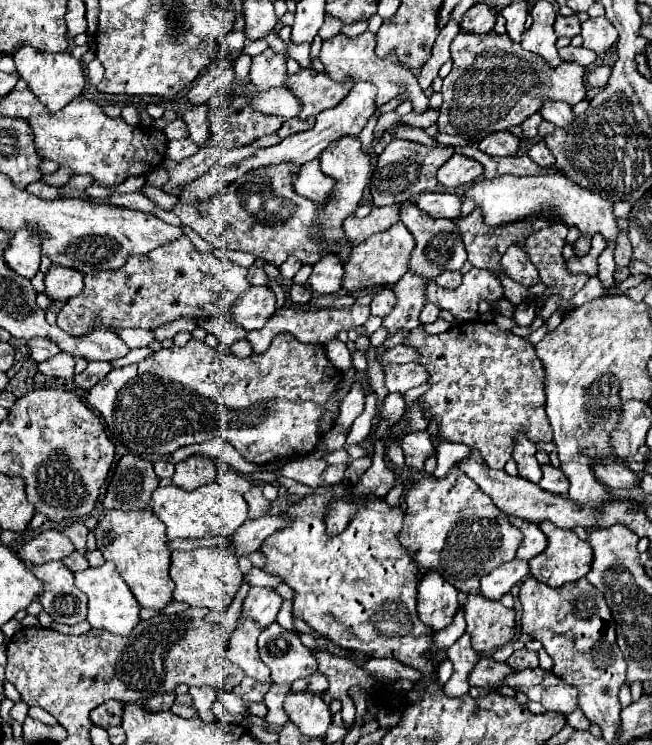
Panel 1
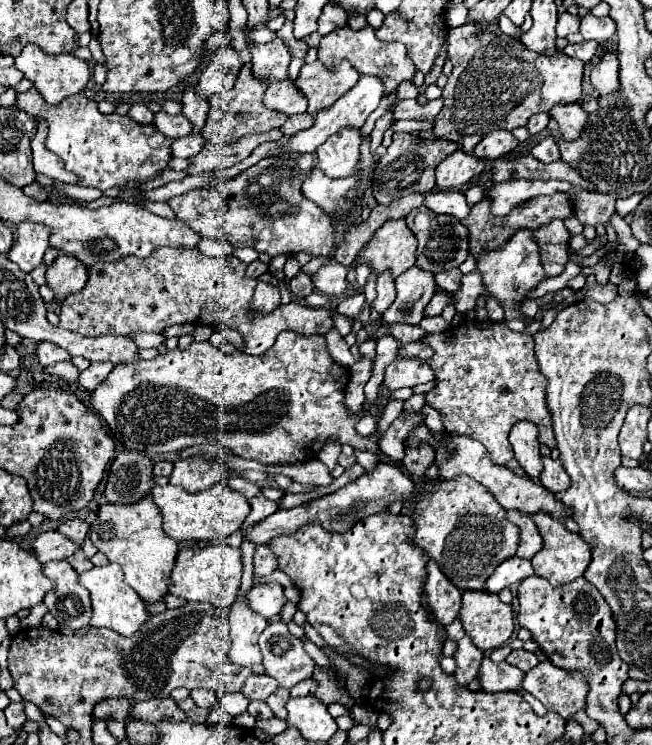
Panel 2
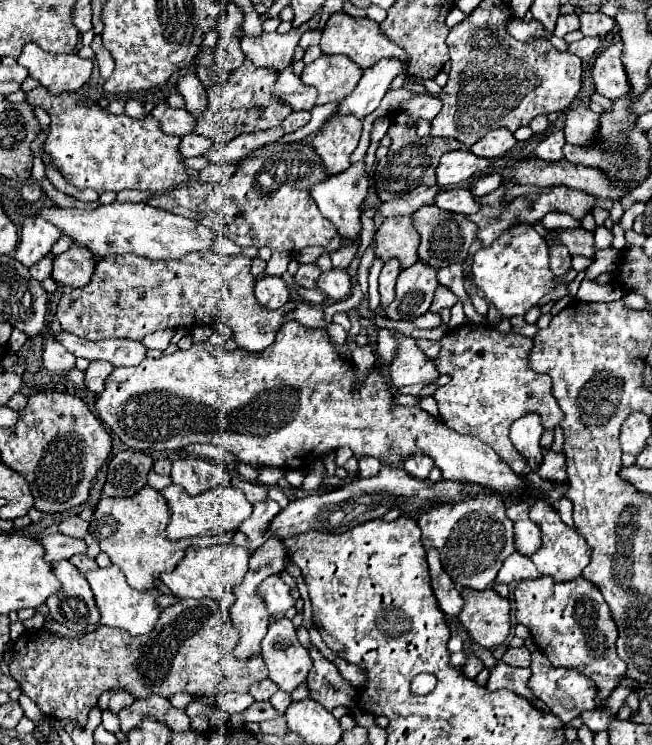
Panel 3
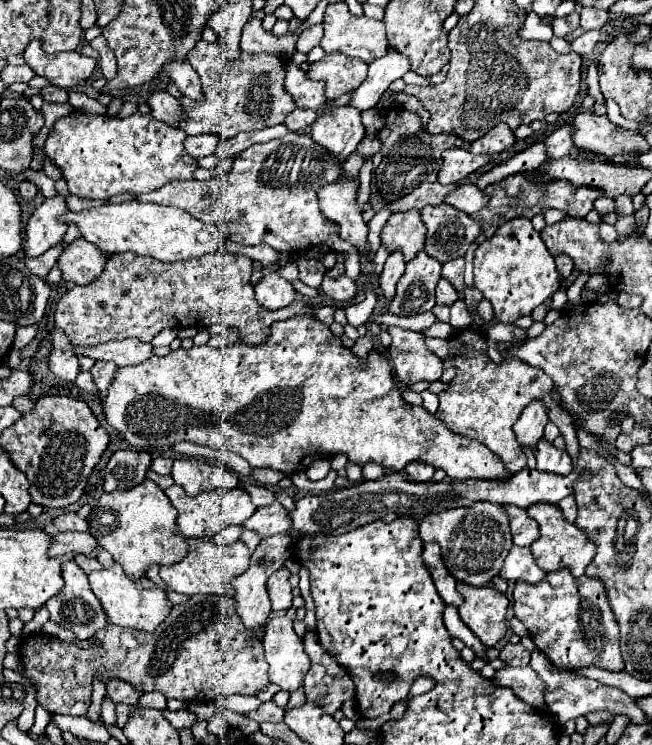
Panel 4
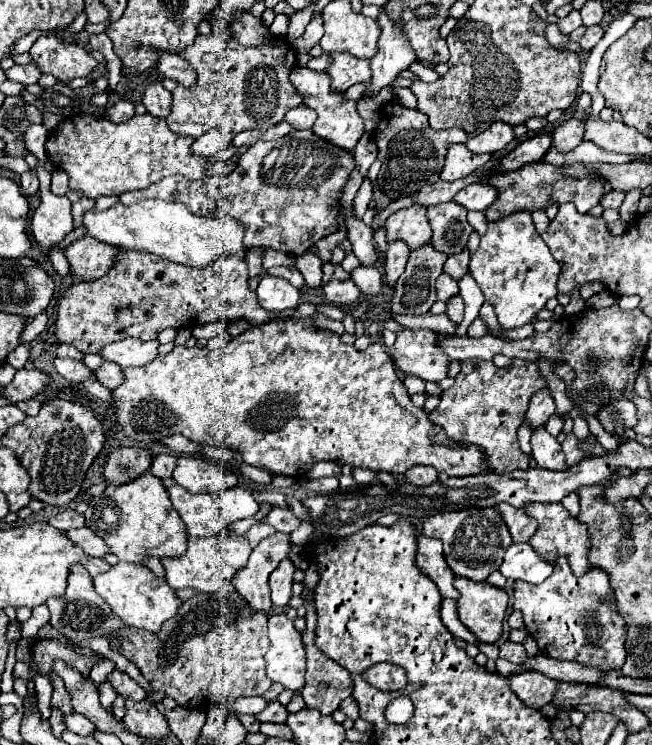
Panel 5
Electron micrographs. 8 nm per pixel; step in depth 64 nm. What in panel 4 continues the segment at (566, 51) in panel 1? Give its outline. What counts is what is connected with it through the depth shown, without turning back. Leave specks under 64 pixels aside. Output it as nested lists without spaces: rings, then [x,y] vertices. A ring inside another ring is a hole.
[[[588,30],[580,38],[572,42],[572,50],[578,52],[580,56],[586,56],[594,50],[594,46],[600,42],[600,30]]]

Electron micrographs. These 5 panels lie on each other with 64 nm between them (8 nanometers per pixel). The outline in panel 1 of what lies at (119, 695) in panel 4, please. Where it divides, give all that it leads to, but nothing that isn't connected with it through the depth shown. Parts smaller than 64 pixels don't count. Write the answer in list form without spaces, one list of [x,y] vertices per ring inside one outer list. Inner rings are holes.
[[[108,700],[90,712],[90,720],[92,724],[98,724],[102,728],[110,728],[122,722],[122,714],[124,714],[124,702]]]

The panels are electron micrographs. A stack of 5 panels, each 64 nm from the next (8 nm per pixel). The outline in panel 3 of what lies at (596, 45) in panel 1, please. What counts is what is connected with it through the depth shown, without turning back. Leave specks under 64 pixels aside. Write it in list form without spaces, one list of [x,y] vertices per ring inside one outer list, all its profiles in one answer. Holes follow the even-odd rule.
[[[602,12],[580,14],[580,30],[584,36],[604,36],[612,30],[612,26],[614,26],[614,20]]]

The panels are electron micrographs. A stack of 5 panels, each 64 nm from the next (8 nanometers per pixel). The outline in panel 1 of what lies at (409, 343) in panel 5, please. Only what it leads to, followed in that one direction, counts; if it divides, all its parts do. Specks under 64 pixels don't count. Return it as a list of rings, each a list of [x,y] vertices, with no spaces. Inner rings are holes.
[[[418,362],[386,364],[384,374],[386,374],[388,392],[406,392],[414,386],[428,382],[428,374],[424,372],[424,368]]]

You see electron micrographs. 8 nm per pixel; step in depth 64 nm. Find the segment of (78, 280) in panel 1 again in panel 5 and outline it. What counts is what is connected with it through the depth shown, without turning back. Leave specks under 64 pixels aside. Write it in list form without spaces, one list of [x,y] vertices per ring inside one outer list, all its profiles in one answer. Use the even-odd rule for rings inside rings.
[[[84,236],[66,248],[66,258],[74,278],[94,280],[104,276],[114,266],[118,252],[120,248],[116,250],[112,244],[102,244],[92,236]]]

